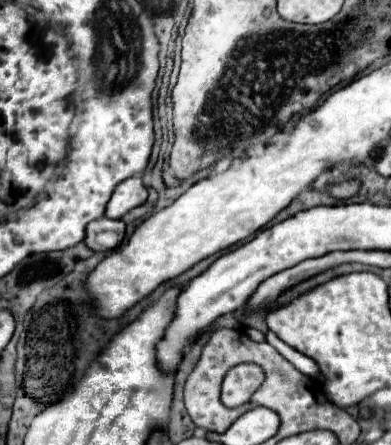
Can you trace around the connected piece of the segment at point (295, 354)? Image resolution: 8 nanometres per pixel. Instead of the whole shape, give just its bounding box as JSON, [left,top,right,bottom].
[266,330,320,378]

